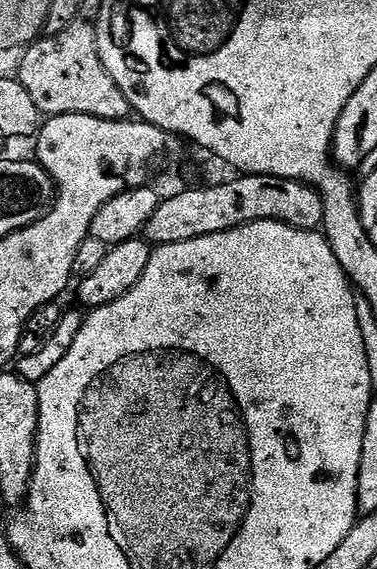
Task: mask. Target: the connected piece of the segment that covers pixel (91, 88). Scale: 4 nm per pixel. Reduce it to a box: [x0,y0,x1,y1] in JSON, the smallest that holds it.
[16,20,132,122]

